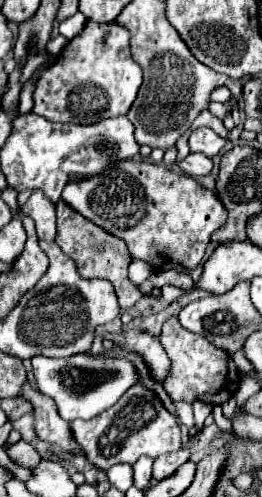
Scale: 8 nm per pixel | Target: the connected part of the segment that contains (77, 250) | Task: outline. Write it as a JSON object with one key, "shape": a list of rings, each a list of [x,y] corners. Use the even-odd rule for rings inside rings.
{"shape":[[[61,200],[57,202],[57,236],[55,236],[55,242],[63,250],[63,254],[67,254],[77,264],[77,270],[83,278],[105,278],[115,286],[121,310],[131,308],[139,298],[143,298],[139,288],[127,278],[131,254],[127,250],[125,240],[105,232],[103,228],[99,228],[91,220],[87,220],[81,214],[77,214],[75,210],[71,210]]]}

